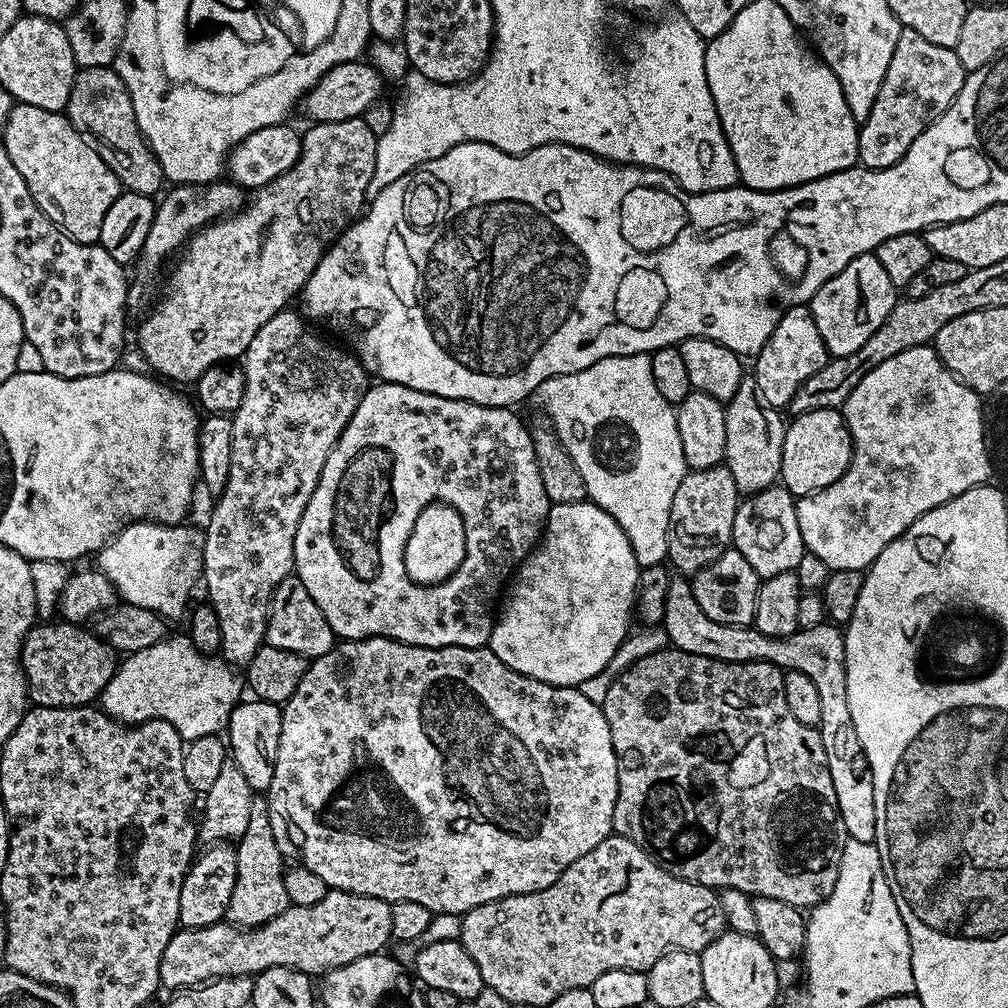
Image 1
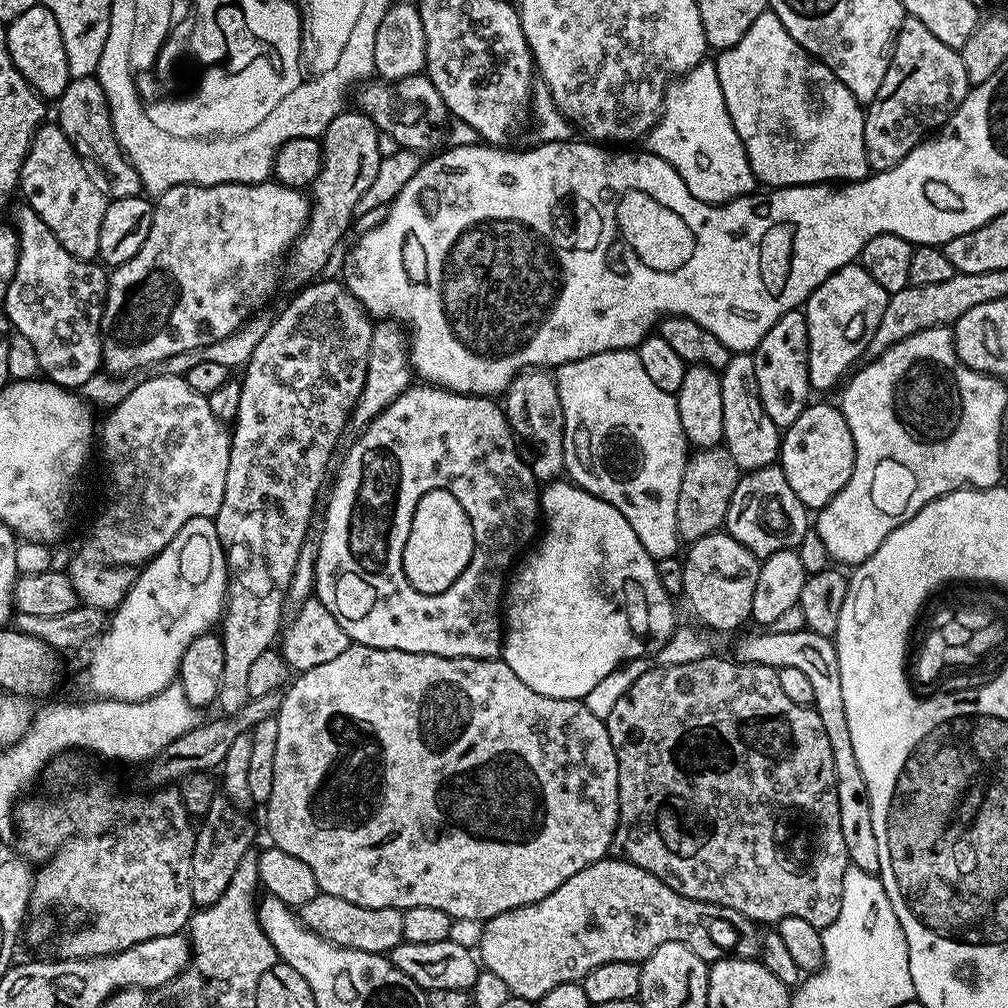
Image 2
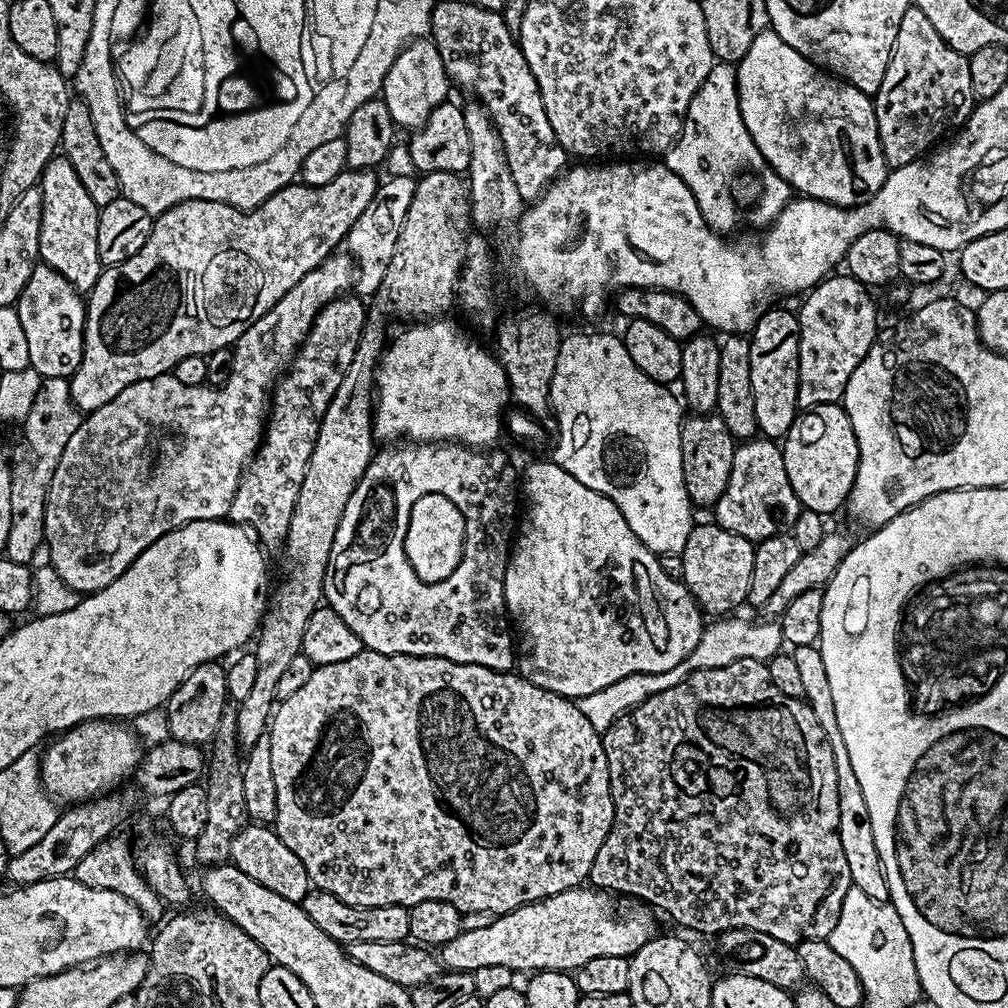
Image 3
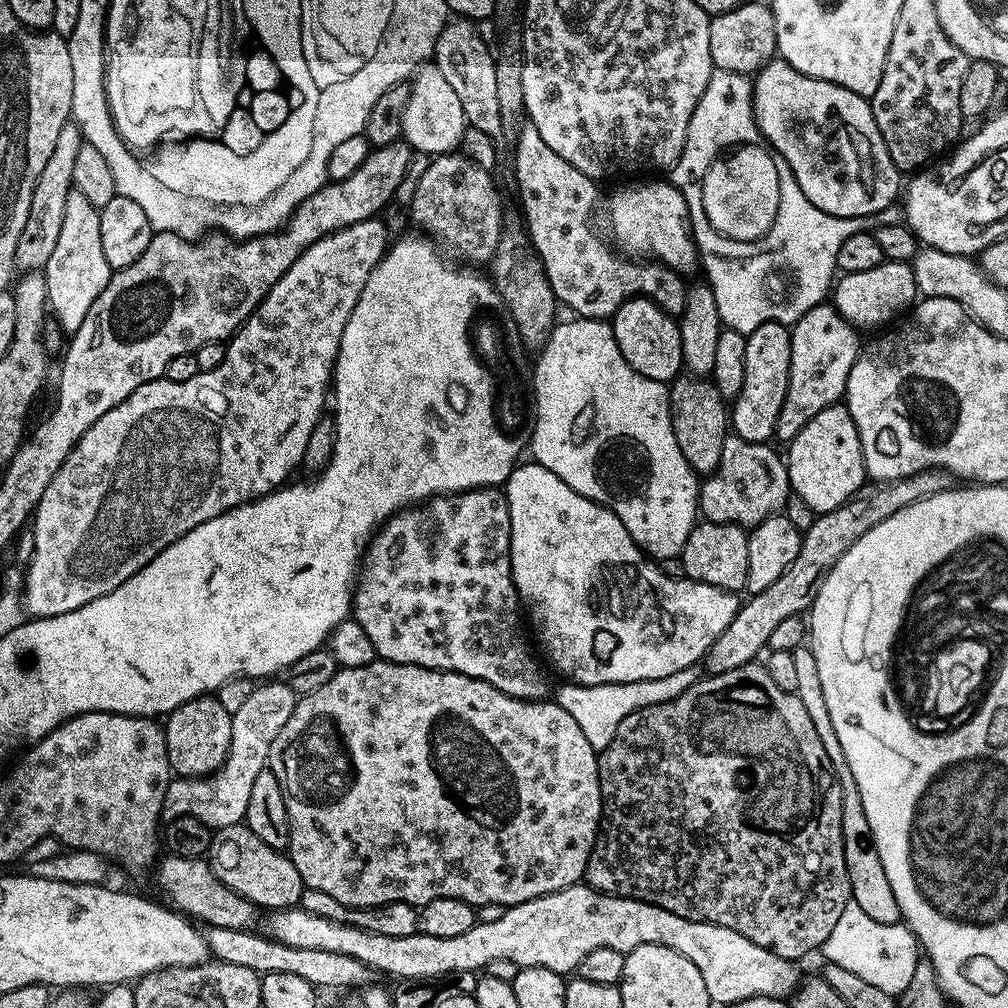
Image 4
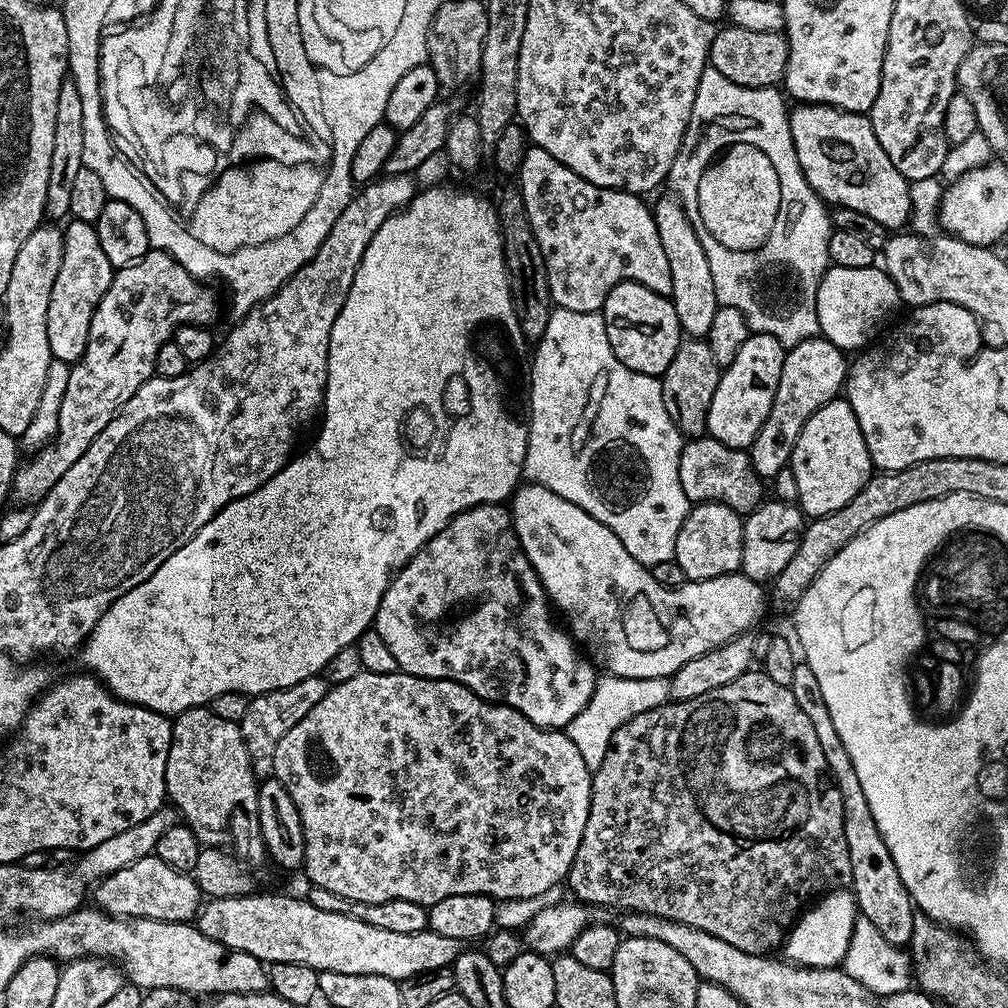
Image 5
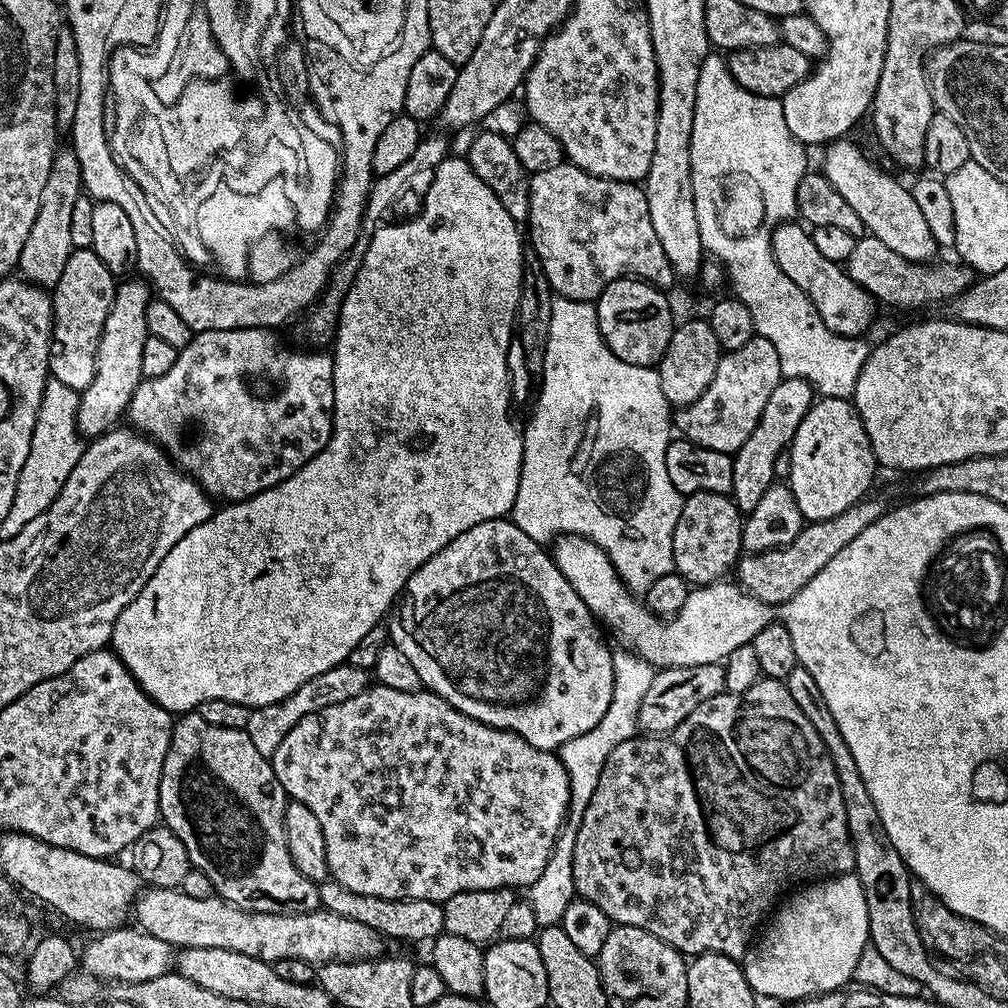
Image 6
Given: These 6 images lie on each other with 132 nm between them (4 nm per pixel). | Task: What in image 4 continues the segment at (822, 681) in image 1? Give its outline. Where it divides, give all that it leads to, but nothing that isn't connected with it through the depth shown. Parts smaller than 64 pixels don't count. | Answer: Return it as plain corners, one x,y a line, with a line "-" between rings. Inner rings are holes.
801,646
794,651
794,663
798,674
798,690
796,696
806,706
806,714
810,714
810,722
814,722
814,730
818,730
818,738
822,738
822,746
826,746
826,754
832,763
838,782
842,786
842,842
846,854
846,866
850,874
852,899
874,922
899,924
902,917
898,910
898,902
894,898
894,890
890,890
890,882
886,878
886,870
882,870
882,858
878,858
878,846
874,846
874,838
870,830
870,821
866,819
866,809
862,807
862,798
858,794
858,786
854,782
854,774
850,774
850,766
846,762
846,754
842,754
842,746
838,746
838,734
834,734
834,722
830,722
830,710
826,710
826,694
822,694
822,682
818,679
818,662
814,658
811,647

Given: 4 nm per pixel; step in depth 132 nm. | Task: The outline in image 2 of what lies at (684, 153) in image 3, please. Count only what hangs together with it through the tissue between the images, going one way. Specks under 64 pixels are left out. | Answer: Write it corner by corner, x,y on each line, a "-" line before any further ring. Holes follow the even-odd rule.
705,58
681,80
684,81
677,88
667,89
662,116
665,121
668,119
668,124
659,125
660,145
654,148
655,155
671,160
690,194
707,204
726,204
737,196
755,193
758,181
752,173
744,139
728,113
715,63
-
687,148
692,156
676,156
676,152
684,152

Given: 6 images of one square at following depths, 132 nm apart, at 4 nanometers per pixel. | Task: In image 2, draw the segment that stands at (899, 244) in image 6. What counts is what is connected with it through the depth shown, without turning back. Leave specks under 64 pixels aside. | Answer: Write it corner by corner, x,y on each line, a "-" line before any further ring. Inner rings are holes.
771,10
758,14
742,39
734,47
723,49
717,56
720,57
715,57
714,63
728,113
744,139
752,173
761,185
769,189
791,188
798,184
868,179
870,165
864,141
865,109
825,64
811,55
804,45
790,38
778,14

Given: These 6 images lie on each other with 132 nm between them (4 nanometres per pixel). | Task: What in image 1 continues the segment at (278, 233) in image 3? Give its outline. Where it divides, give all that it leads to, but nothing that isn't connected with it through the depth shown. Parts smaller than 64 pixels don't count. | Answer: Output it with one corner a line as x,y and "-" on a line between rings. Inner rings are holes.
231,182
220,183
177,184
169,187
159,197
150,232
146,234
146,242
142,246
139,257
134,264
136,276
134,272
134,279
128,285
127,311
129,313
140,312
139,314
144,314
153,307
154,301
158,296
156,279
160,276
160,263
171,252
177,251
176,253
179,253
187,245
189,236
203,228
204,225
210,224
214,220
231,216
233,212
239,212
244,207
246,203
245,189
241,188
239,184

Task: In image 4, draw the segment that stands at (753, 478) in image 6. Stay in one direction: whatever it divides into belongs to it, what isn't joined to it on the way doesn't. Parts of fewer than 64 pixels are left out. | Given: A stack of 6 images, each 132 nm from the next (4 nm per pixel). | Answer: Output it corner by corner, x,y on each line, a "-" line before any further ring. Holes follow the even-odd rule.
831,303
814,306
790,328
790,378
782,410
778,410
775,439
791,442
822,410
841,403
848,391
848,379
854,362
861,354
861,333

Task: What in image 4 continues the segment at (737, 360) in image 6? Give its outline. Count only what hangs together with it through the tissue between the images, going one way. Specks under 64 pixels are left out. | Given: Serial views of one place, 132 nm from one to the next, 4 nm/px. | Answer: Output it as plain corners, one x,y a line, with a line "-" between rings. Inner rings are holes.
775,320
758,326
758,330
747,333
747,337
746,378
742,382
742,390
730,404
730,428
746,442
762,444
775,437
778,410
782,410
782,402
786,398
792,334
789,325

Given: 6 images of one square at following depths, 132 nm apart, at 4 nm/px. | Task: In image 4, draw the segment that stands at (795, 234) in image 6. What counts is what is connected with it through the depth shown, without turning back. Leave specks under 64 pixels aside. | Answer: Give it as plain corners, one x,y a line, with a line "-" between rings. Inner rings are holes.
885,260
883,264
865,272
843,273
835,281
834,296
835,292
834,307
860,330
872,328
875,324
891,325
897,317
907,313
910,306
915,305
918,300
911,263
903,264
897,260

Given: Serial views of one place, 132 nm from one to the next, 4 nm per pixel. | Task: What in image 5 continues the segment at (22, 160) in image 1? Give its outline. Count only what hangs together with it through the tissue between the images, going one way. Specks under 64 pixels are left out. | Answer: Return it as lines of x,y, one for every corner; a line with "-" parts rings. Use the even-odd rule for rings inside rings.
69,219
62,228
64,249
58,278
54,278
54,290
50,290
50,310
46,310
46,334
50,338
50,354
53,360
73,365
82,358
90,334
90,322
94,310
110,286
114,269
98,242
95,224

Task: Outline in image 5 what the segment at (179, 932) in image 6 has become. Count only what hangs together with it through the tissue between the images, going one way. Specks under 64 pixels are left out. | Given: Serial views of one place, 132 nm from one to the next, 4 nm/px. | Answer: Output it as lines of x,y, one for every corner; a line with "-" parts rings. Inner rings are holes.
268,892
256,895
209,899
201,907
194,923
202,934
206,934
206,938
214,938
214,942
222,942
222,946
254,954
254,958
265,962
302,962
319,973
378,974
397,982
414,974
451,968
462,951
461,941
434,934
430,930
418,934
394,934
394,930
382,930
378,926
370,926
370,922
358,922
358,918
350,918
346,914
318,910
318,906
311,904
307,898
295,900
292,896
271,896

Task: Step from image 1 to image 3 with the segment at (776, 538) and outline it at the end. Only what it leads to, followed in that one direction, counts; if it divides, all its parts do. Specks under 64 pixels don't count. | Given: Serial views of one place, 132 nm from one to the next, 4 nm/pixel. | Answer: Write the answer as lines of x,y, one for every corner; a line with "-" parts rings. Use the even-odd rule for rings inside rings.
753,438
737,443
734,466
730,466
730,482
722,498
714,505
715,523
742,538
759,542
787,533
802,511
800,500
786,478
786,462
781,445
772,438

